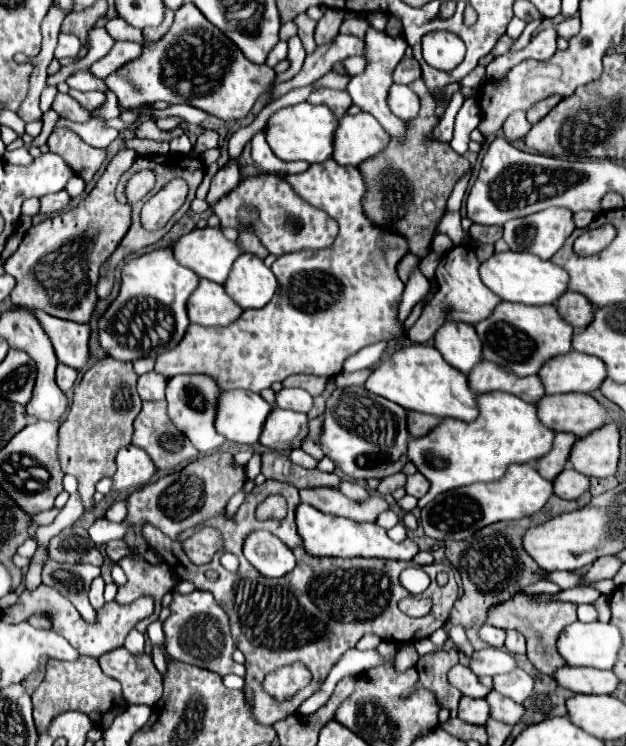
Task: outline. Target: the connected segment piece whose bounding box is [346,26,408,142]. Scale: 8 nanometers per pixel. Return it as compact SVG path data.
M369 26L366 33L366 60L368 60L368 66L364 68L364 72L352 76L352 80L347 85L347 92L352 96L352 102L356 106L360 106L364 112L372 114L380 124L382 128L396 140L404 142L406 138L406 124L404 120L396 118L392 114L392 110L388 108L388 90L392 86L392 72L396 68L396 64L402 60L404 52L406 52L408 44L404 42L404 38L392 38L384 32L376 32L372 26Z

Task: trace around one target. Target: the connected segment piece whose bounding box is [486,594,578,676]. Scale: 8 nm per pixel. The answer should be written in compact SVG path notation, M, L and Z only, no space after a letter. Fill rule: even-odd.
M522 594L522 596L516 596L514 600L494 606L488 612L486 624L492 624L492 626L504 628L504 630L516 630L516 632L524 634L526 644L528 644L528 660L534 664L534 668L538 672L554 676L560 666L566 666L564 658L560 658L560 652L556 650L556 638L574 620L578 620L574 602L538 600L538 594Z

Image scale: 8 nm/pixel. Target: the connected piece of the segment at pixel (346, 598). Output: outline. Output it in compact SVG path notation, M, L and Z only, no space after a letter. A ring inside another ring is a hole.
M266 480L262 486L256 486L252 494L246 498L246 502L238 508L238 514L228 520L224 516L212 518L192 530L186 530L178 534L178 538L170 538L156 530L154 526L146 526L146 540L152 542L152 546L162 554L170 556L170 564L180 580L192 580L198 590L208 590L216 602L230 614L230 628L236 642L236 648L242 650L246 656L246 686L254 692L254 698L248 702L252 708L252 715L262 724L274 724L276 720L288 718L298 710L298 706L316 694L324 680L328 678L328 672L332 666L340 660L340 656L354 648L356 642L364 634L376 634L380 638L392 640L392 642L416 642L422 638L428 638L432 632L442 628L446 620L450 618L450 612L454 608L454 602L458 600L458 584L454 580L452 568L448 564L434 562L430 566L424 566L424 572L430 576L430 586L420 594L420 598L430 598L434 602L430 614L424 618L412 618L398 610L398 602L404 596L410 596L410 592L400 584L400 574L404 568L408 568L412 562L400 562L400 560L380 560L380 558L318 558L306 552L304 540L300 538L294 522L294 508L298 504L298 490L290 484L278 482L278 480ZM270 494L280 494L286 498L288 514L282 520L268 518L258 522L254 518L254 508ZM214 526L224 540L224 550L230 550L240 560L240 572L232 574L220 566L220 554L216 552L214 560L204 566L196 566L184 552L182 542L198 528ZM254 530L270 530L276 534L284 544L290 544L290 550L296 556L296 568L288 572L282 578L266 578L262 576L242 554L244 538L252 534ZM206 570L216 570L220 576L216 582L208 580L204 576ZM440 570L446 570L450 574L450 582L446 586L438 586L436 574ZM292 662L304 662L308 670L312 672L312 682L308 688L300 690L296 698L284 700L284 702L272 702L272 694L264 690L264 678L272 674L272 670L278 670L280 666L292 664Z

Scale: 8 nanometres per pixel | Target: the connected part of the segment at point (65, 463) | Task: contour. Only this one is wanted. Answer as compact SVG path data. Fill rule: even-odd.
M114 358L98 360L74 388L74 400L66 420L60 426L60 466L66 474L74 474L80 480L78 494L84 504L84 514L94 510L94 484L100 478L116 472L114 456L122 446L132 440L132 422L142 408L142 400L136 394L138 374L132 362L120 362Z

